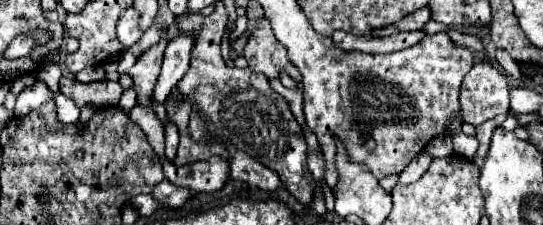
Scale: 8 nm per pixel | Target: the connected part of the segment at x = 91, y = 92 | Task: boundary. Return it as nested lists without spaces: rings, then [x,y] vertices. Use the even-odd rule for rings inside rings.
[[[69,76],[61,78],[59,90],[69,96],[79,108],[91,104],[95,110],[117,106],[119,98],[123,94],[123,88],[119,82],[93,82],[93,84],[81,84]]]

